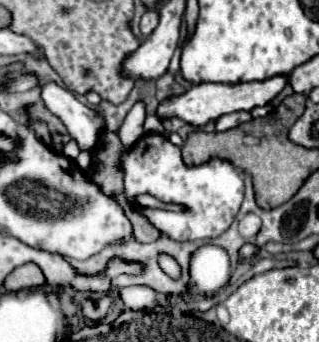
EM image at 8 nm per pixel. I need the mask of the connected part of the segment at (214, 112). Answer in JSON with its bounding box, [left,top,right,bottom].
[157,75,287,127]

